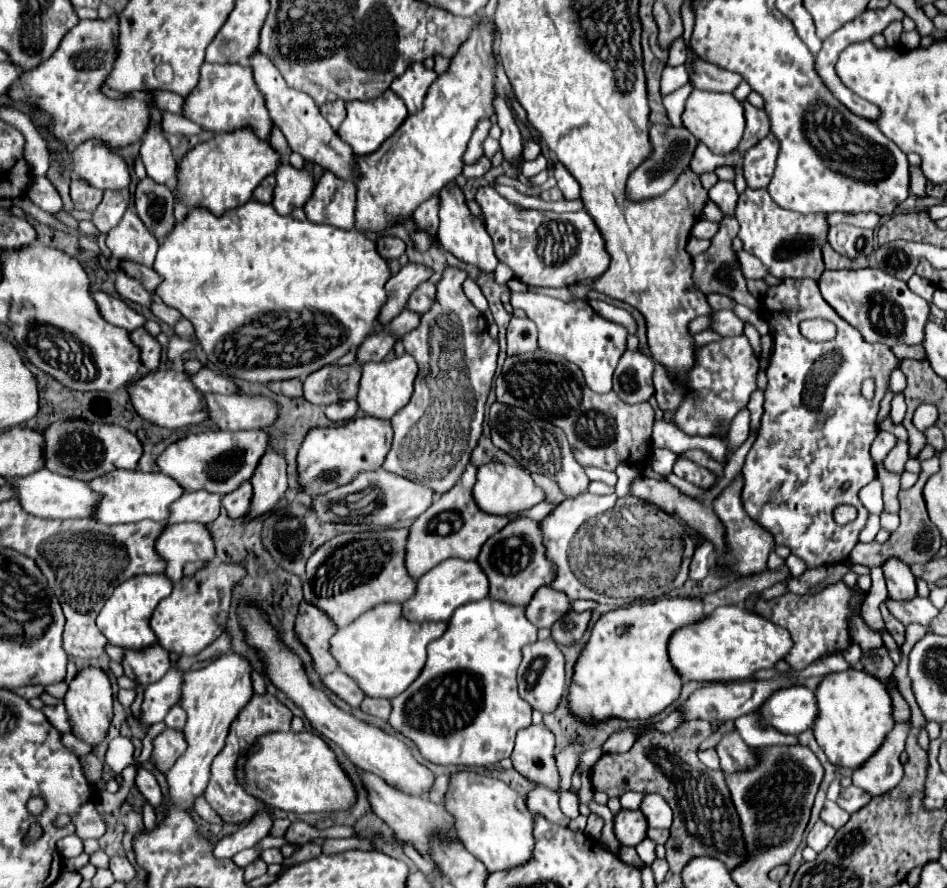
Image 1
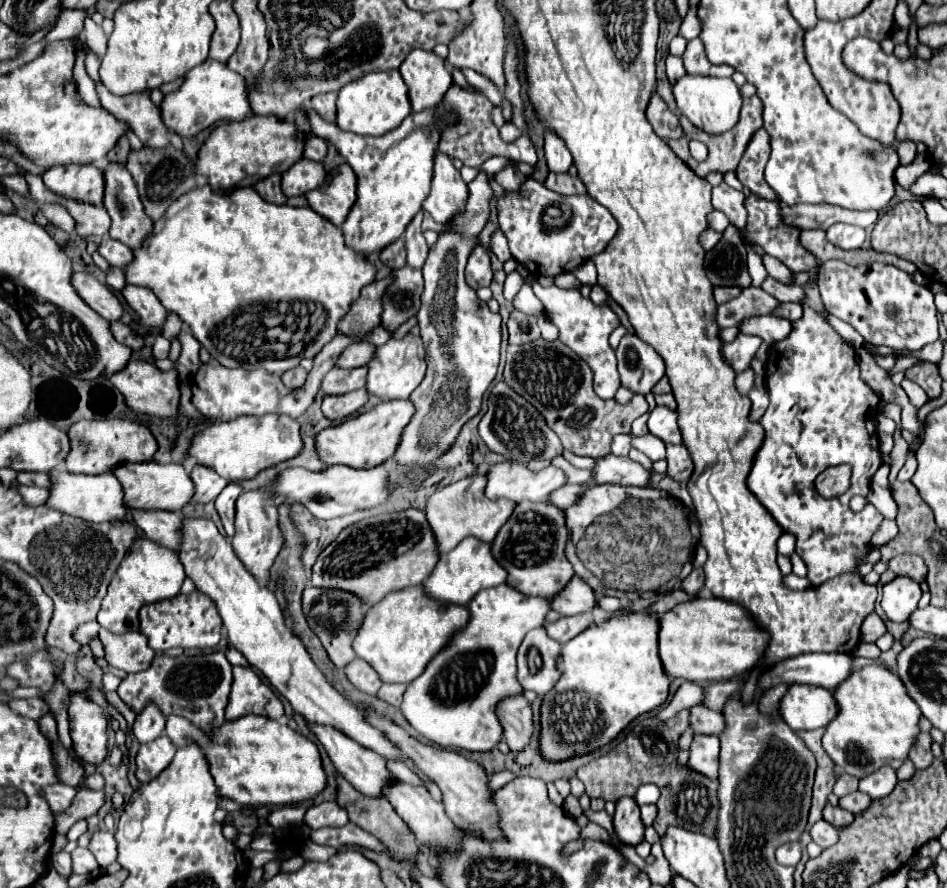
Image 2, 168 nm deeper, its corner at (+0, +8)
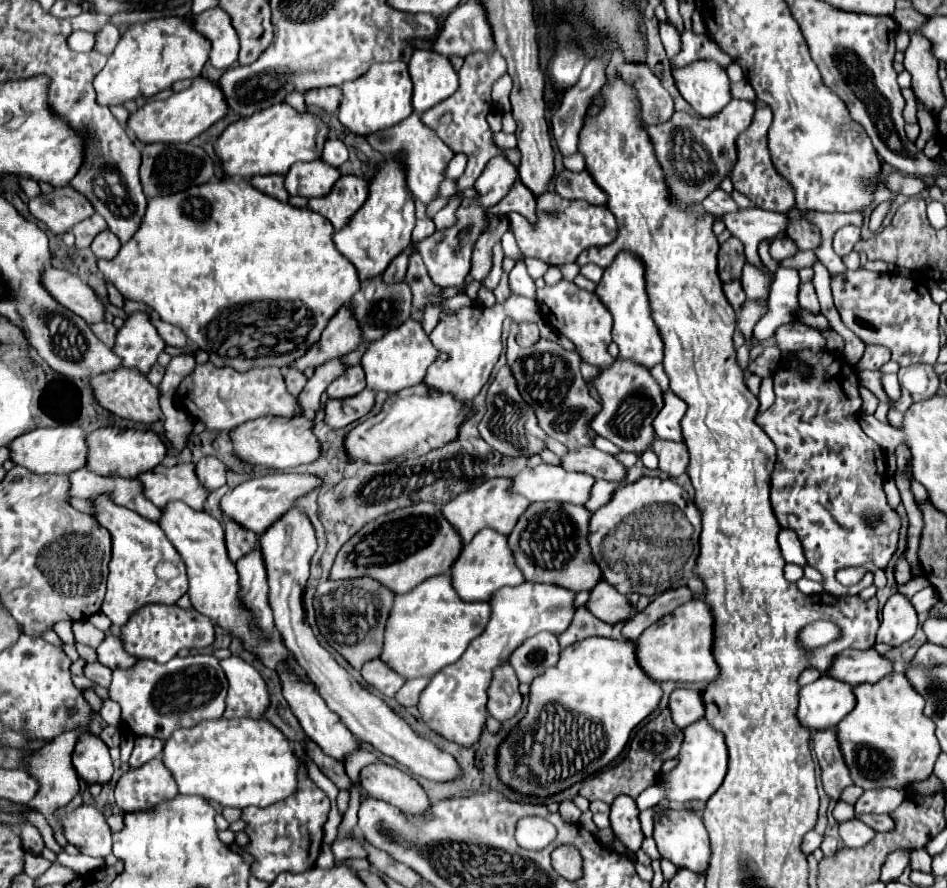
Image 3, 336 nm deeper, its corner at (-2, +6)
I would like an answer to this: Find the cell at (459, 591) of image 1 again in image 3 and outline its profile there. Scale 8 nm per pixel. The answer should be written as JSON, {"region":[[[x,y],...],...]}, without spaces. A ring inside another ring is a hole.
{"region":[[[480,530],[472,542],[462,546],[460,556],[450,568],[452,572],[452,586],[456,594],[466,600],[466,602],[478,602],[478,600],[488,600],[490,594],[502,586],[518,586],[524,582],[522,572],[518,570],[514,556],[510,554],[506,536],[498,534],[496,530]]]}

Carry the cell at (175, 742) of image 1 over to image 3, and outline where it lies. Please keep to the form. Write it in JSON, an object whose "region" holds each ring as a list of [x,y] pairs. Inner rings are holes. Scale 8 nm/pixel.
{"region":[[[154,758],[140,768],[128,770],[114,788],[116,806],[124,812],[144,810],[160,800],[172,798],[178,794],[174,776],[164,766],[162,758]]]}

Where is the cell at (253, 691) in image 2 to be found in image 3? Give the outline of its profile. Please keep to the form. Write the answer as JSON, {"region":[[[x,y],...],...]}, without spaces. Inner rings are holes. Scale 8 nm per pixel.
{"region":[[[230,656],[220,662],[228,678],[228,698],[224,718],[250,716],[262,718],[270,708],[270,692],[264,678],[238,656]]]}

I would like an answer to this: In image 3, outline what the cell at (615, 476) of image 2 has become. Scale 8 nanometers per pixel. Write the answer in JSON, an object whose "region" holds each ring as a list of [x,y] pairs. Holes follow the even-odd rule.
{"region":[[[594,446],[578,452],[568,452],[562,458],[564,470],[570,472],[582,472],[590,474],[596,480],[608,480],[608,482],[626,482],[628,472],[626,466],[622,466],[612,454],[600,452]]]}

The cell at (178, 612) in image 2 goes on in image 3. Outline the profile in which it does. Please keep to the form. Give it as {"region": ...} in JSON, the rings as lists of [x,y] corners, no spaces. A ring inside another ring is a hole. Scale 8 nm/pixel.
{"region":[[[148,604],[138,610],[130,622],[118,632],[126,642],[126,652],[136,658],[150,658],[154,662],[168,662],[182,648],[206,648],[214,644],[214,624],[210,618],[198,614],[194,608],[180,608],[176,604]]]}

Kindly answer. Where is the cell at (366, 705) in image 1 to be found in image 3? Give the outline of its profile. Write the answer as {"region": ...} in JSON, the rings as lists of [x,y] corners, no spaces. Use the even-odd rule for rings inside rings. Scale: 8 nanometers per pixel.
{"region":[[[418,678],[418,680],[406,680],[406,686],[402,686],[398,692],[396,692],[396,700],[398,704],[402,706],[416,706],[418,702],[418,696],[420,696],[420,690],[426,688],[430,680],[428,678]]]}

